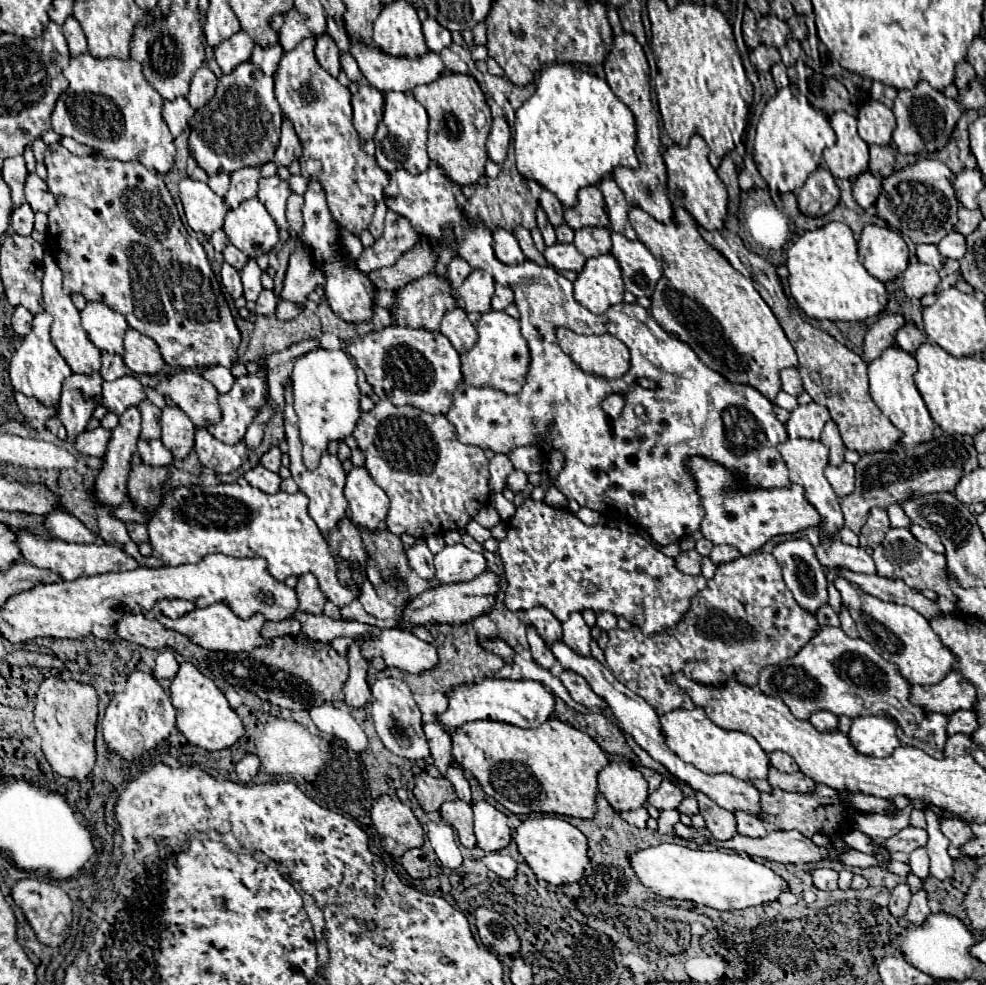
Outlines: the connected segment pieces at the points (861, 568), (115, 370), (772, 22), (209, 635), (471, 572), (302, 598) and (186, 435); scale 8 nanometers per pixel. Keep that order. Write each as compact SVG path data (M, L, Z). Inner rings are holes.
M819 542L815 548L815 554L819 556L819 562L829 568L829 566L845 566L847 570L861 572L861 574L875 574L875 562L871 554L863 548L853 548L843 542Z
M103 354L103 364L101 364L101 376L103 376L103 380L111 382L111 380L117 380L117 378L127 376L127 374L129 374L129 370L123 364L123 358L121 356Z
M775 14L762 17L757 22L761 41L766 46L780 47L791 38L791 30L786 21L780 20Z
M211 604L207 608L195 608L193 612L189 612L187 616L181 618L167 618L167 616L155 616L165 628L173 628L177 632L183 632L185 636L191 636L191 640L195 640L199 646L207 648L207 650L219 650L219 652L251 652L259 646L269 646L271 638L261 636L261 628L267 622L263 614L253 614L251 618L243 620L239 616L235 616L225 604Z
M463 544L445 546L435 556L435 582L433 584L449 584L449 582L465 582L483 574L487 568L483 554L471 552Z
M311 574L299 576L295 592L299 598L299 610L301 612L323 614L323 604L327 598L323 596L323 592L319 592L319 584L317 584L315 576L311 576Z
M165 406L161 414L161 442L177 460L185 460L193 448L195 426L177 406Z

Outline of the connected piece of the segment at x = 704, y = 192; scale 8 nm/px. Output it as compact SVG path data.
M691 136L687 146L671 146L665 150L663 160L667 164L667 188L673 206L685 208L703 228L721 230L727 214L727 190L719 180L715 168L707 160L709 148L701 136Z

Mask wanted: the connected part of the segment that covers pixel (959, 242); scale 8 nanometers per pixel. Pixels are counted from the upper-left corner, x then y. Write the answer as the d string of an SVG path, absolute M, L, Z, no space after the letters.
M949 232L939 244L937 244L939 252L945 256L945 258L955 258L955 260L961 260L963 258L963 252L965 252L965 238L959 236L959 232Z

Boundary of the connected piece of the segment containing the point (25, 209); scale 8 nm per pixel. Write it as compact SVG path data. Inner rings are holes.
M23 202L17 210L11 214L11 228L19 236L29 236L33 232L33 210L27 202Z

